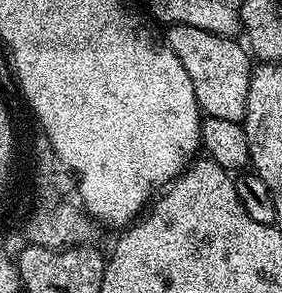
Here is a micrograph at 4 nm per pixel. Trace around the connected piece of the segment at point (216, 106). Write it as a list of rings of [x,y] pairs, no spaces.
[[[172,25],[166,32],[166,43],[173,55],[181,59],[181,67],[185,67],[189,74],[189,83],[193,83],[200,110],[208,117],[242,122],[247,114],[247,96],[253,72],[248,50],[242,44],[239,46],[235,37],[222,37],[213,31],[201,31],[201,27]]]

